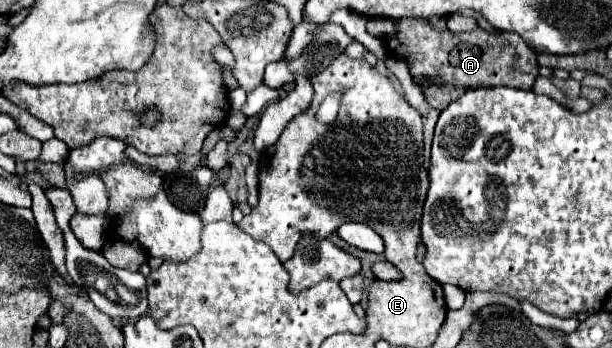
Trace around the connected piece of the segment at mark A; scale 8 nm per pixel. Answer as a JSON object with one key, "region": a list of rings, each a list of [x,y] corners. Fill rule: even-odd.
{"region":[[[397,19],[393,21],[397,31],[395,35],[385,39],[385,47],[389,57],[401,59],[407,63],[409,73],[413,79],[423,79],[429,83],[427,89],[423,89],[423,97],[425,103],[435,107],[435,109],[443,109],[447,107],[451,101],[462,97],[465,91],[469,89],[479,89],[479,87],[497,87],[497,85],[507,85],[507,87],[517,87],[517,89],[531,89],[535,79],[539,77],[539,63],[537,63],[537,53],[527,47],[527,43],[511,31],[485,31],[481,27],[469,31],[469,33],[453,33],[449,29],[445,31],[437,31],[429,19]]]}

